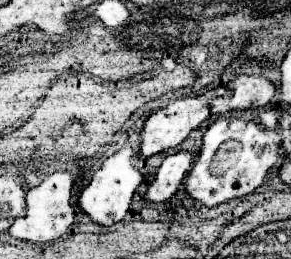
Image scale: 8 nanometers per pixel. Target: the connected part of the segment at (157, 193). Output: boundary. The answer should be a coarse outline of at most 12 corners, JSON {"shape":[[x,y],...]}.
{"shape":[[194,152],[164,158],[146,200],[164,202],[182,184]]}

